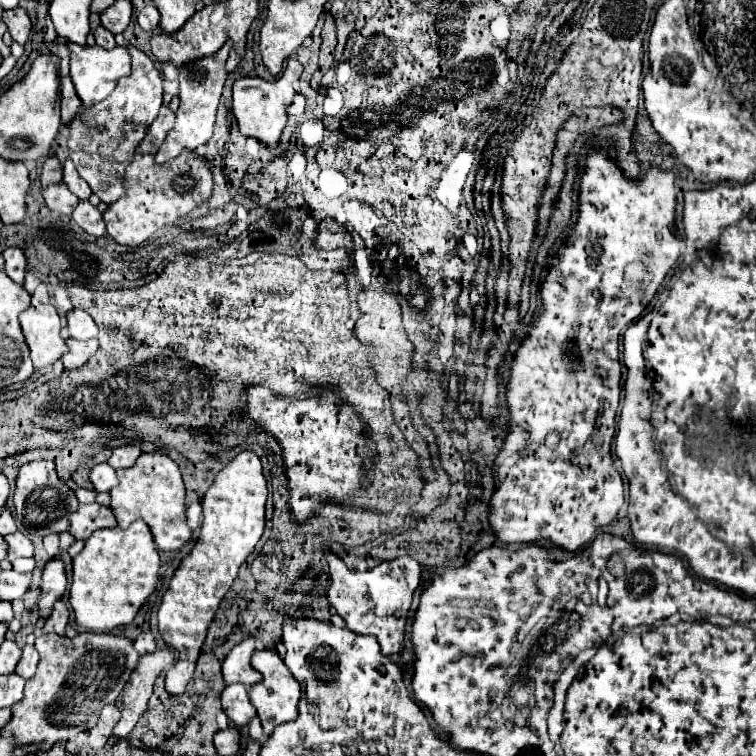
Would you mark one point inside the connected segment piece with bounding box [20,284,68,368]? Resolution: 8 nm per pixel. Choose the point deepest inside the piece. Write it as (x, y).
(40, 323)

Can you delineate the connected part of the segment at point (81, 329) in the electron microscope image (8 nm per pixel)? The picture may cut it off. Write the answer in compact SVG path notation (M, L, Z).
M70 310L68 312L68 330L72 338L78 340L88 340L88 338L96 338L98 336L98 326L92 320L92 316L84 310Z

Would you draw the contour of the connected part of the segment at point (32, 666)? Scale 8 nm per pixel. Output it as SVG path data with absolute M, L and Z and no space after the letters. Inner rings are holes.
M24 646L24 654L16 666L16 674L22 678L32 678L36 674L36 666L38 666L38 652L34 646Z

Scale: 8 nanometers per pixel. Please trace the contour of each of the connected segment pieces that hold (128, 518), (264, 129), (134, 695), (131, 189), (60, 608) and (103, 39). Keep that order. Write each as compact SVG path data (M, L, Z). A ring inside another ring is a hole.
M144 452L132 468L118 470L120 484L112 488L110 508L116 514L118 526L128 528L134 520L144 520L154 536L156 548L162 552L182 550L192 542L192 530L186 524L186 488L178 464L160 452Z
M290 58L286 64L286 70L282 72L282 76L278 76L274 82L262 80L262 78L238 78L232 86L234 92L234 104L232 104L232 114L238 120L240 132L244 136L252 136L258 142L262 142L268 148L276 148L280 134L288 122L288 106L292 104L292 98L296 94L294 90L294 82L298 82L302 74L302 64L296 58Z
M158 650L152 654L140 656L138 666L134 668L124 692L116 700L116 708L120 710L120 722L114 728L114 736L128 736L136 726L138 718L146 712L148 700L152 696L152 686L158 674L172 664L174 656L170 650Z
M162 106L158 118L152 122L144 140L136 148L136 156L130 168L126 168L126 194L118 198L114 204L110 204L104 212L106 230L118 244L140 246L156 230L188 216L192 210L200 208L212 196L212 170L194 152L184 152L166 164L154 162L154 156L160 148L160 140L166 138L174 120L176 114L170 110L170 106Z
M58 600L58 602L54 604L52 614L46 618L46 624L42 626L42 632L64 634L64 628L66 628L66 624L68 624L68 616L70 616L70 612L68 612L66 604L64 604L62 600Z
M98 26L98 30L94 32L94 38L96 38L96 44L98 44L100 48L110 50L110 48L116 46L116 42L114 42L114 34L110 34L110 30L106 30L104 26Z

